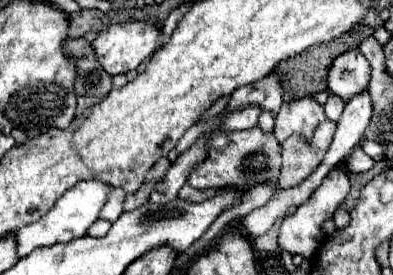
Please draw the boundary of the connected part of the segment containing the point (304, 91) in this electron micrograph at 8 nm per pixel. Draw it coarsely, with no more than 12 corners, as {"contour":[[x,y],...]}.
{"contour":[[356,24],[340,38],[312,46],[272,72],[284,102],[326,90],[334,56],[358,48],[374,30]]}

